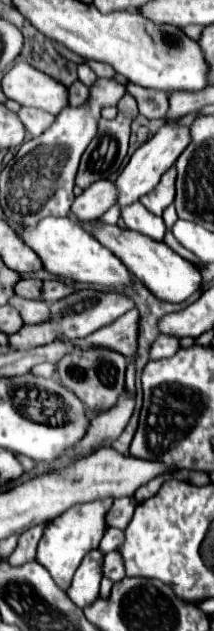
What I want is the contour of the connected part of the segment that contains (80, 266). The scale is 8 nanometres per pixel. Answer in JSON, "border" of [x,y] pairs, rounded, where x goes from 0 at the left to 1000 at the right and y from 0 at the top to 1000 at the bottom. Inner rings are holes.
{"border":[[[215,344],[168,363],[84,363],[93,376],[159,395],[206,417],[206,426],[262,439],[308,439],[355,448],[421,448],[477,458],[533,458],[542,452],[617,452],[617,433],[598,423],[393,360],[355,357],[318,344]]]}

